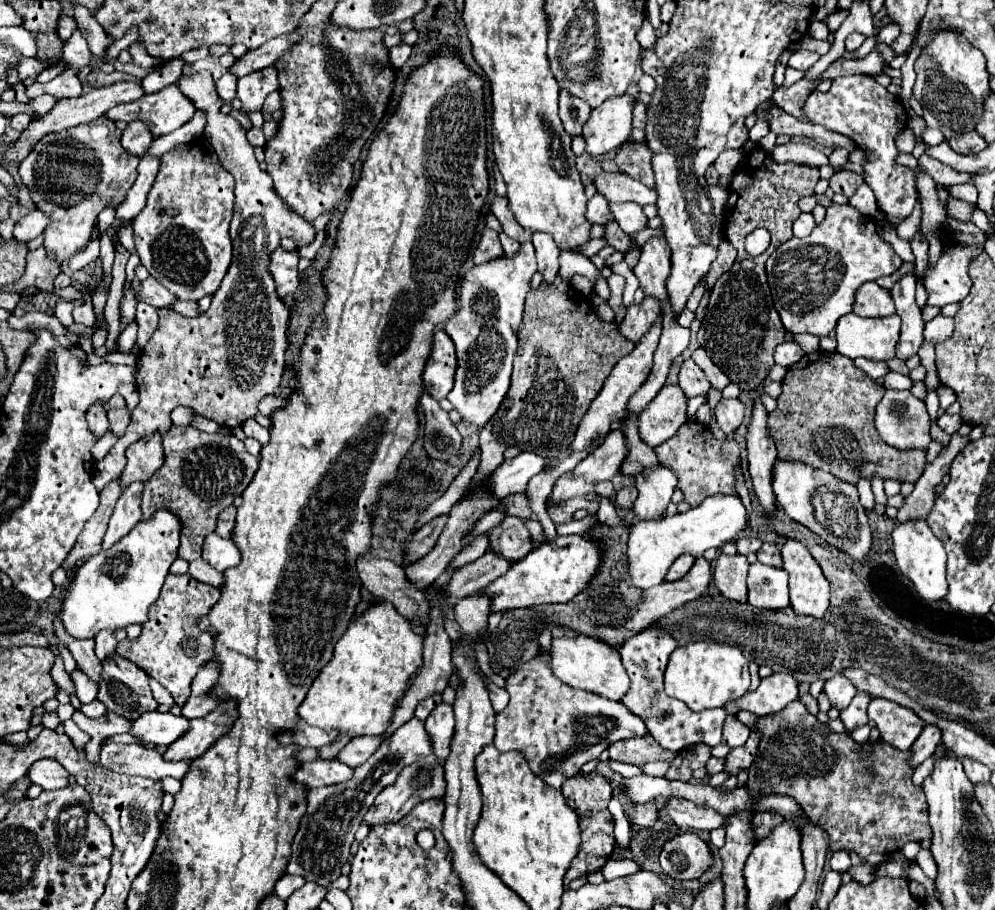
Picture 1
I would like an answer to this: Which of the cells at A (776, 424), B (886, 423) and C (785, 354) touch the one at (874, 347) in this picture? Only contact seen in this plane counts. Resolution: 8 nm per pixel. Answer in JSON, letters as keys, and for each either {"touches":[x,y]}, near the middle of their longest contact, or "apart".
{"A":{"touches":[844,355]},"B":"apart","C":"apart"}

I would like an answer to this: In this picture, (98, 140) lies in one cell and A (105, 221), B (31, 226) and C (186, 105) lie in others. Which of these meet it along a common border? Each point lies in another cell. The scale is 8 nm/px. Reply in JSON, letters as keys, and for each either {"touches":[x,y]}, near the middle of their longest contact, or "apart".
{"A":{"touches":[101,210]},"B":{"touches":[44,216]},"C":{"touches":[108,118]}}

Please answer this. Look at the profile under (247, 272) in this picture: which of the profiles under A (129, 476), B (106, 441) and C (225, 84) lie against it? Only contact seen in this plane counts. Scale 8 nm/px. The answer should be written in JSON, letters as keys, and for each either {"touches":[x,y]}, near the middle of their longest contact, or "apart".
{"A":{"touches":[132,443]},"B":{"touches":[107,452]},"C":{"touches":[217,93]}}

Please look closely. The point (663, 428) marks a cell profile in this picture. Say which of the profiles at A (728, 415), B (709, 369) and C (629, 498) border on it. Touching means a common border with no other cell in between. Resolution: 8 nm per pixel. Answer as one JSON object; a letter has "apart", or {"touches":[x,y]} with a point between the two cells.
{"A":"apart","B":"apart","C":"apart"}

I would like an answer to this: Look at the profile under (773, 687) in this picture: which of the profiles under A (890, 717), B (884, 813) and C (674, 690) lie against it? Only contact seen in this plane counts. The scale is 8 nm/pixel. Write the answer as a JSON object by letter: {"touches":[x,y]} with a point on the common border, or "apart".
{"A":"apart","B":{"touches":[780,711]},"C":{"touches":[736,699]}}

